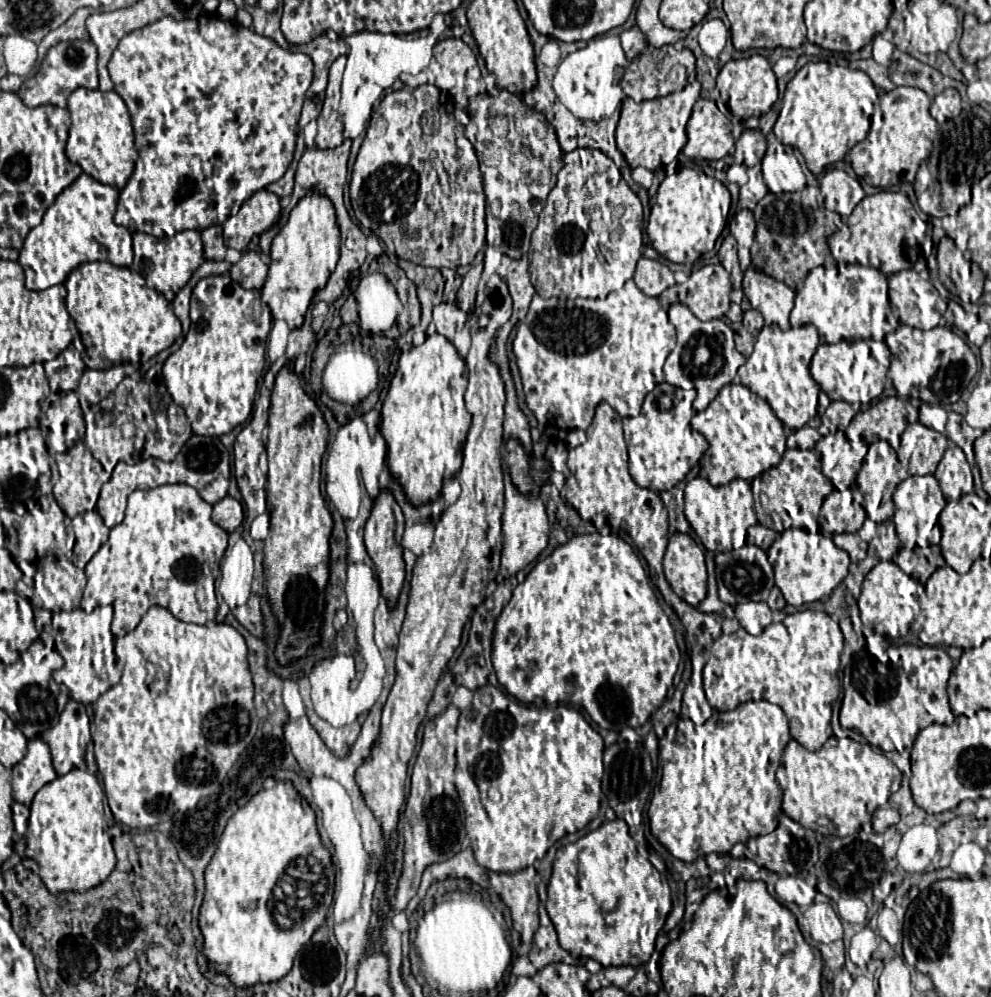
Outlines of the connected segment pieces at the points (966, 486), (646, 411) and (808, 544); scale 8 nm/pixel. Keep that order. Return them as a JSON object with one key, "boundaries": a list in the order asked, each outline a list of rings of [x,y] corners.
{"boundaries":[[[[950,445],[938,463],[934,477],[940,483],[940,489],[946,499],[960,499],[966,493],[972,493],[972,471],[964,457],[964,451],[956,445]]],[[[658,383],[644,399],[642,413],[638,417],[624,419],[624,437],[630,453],[630,475],[638,487],[668,491],[680,483],[692,465],[700,461],[708,449],[706,439],[690,427],[694,415],[692,401],[696,391],[684,391],[668,383]]],[[[796,527],[786,529],[778,539],[778,548],[769,548],[767,556],[773,565],[776,587],[782,591],[786,603],[794,607],[812,601],[826,601],[848,575],[850,565],[848,553],[838,549],[830,537],[822,535],[822,531],[808,535],[804,529]]]]}

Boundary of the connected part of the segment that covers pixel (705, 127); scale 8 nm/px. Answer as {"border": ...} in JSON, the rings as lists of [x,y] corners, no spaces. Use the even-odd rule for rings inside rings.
{"border":[[[698,99],[686,127],[688,143],[684,145],[682,153],[686,157],[708,161],[726,157],[734,148],[734,137],[728,121],[727,116],[718,111],[714,101]]]}

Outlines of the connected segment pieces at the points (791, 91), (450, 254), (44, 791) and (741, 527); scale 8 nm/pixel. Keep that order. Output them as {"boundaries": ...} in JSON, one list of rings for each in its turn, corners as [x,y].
{"boundaries":[[[[826,61],[808,63],[790,79],[773,133],[784,145],[796,147],[806,167],[814,175],[820,175],[828,165],[844,159],[848,149],[868,135],[868,117],[872,113],[870,109],[874,109],[874,97],[878,97],[878,91],[866,73]]],[[[436,85],[390,91],[372,113],[352,169],[350,203],[360,225],[378,235],[398,259],[434,269],[452,262],[465,266],[485,245],[482,173],[464,131],[454,119],[454,103],[440,99]]],[[[72,769],[70,773],[56,777],[52,783],[46,783],[34,795],[34,801],[30,805],[28,831],[26,831],[26,849],[30,859],[38,863],[40,879],[44,881],[50,893],[60,893],[60,891],[84,893],[106,881],[106,877],[116,867],[116,855],[110,843],[110,835],[106,833],[113,823],[113,814],[108,806],[104,789],[96,779],[96,775],[88,771]]],[[[702,477],[688,481],[684,489],[684,515],[708,551],[720,553],[743,547],[748,527],[757,523],[750,481],[734,479],[728,485],[720,485],[720,489],[712,487],[708,479]]]]}

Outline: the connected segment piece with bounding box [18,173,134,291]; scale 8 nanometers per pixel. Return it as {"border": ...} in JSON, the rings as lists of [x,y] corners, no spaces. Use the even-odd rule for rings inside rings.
{"border":[[[86,173],[66,187],[44,213],[42,223],[28,233],[24,247],[20,249],[18,263],[26,273],[26,287],[30,291],[42,291],[64,283],[72,269],[88,261],[110,261],[112,265],[128,267],[134,257],[132,235],[126,227],[114,223],[116,203],[118,189],[104,185]]]}

